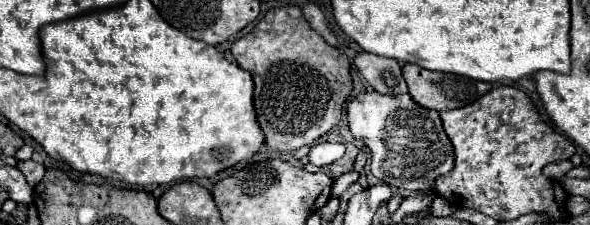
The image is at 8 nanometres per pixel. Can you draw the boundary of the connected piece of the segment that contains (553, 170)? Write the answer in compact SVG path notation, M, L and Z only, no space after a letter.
M557 161L557 163L549 163L547 167L545 167L545 175L549 177L549 179L555 179L555 181L559 181L569 169L573 167L573 163L571 161Z

